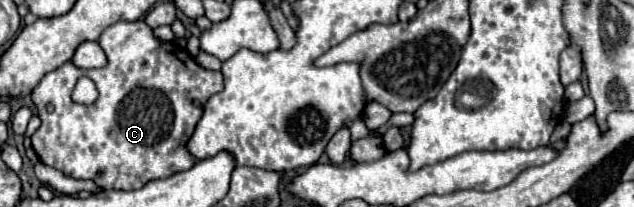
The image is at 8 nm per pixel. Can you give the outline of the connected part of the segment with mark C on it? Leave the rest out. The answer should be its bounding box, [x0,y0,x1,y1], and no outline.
[32,20,224,190]

